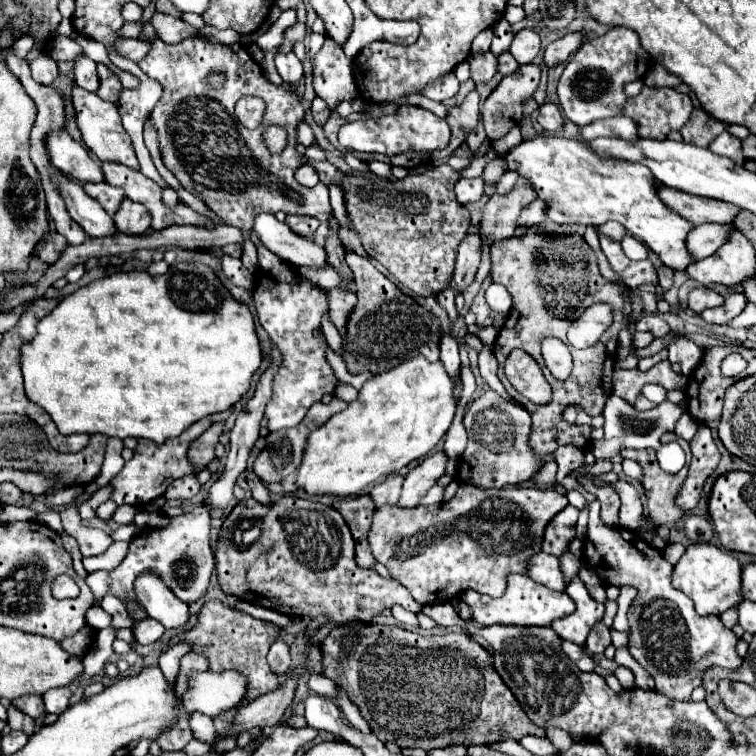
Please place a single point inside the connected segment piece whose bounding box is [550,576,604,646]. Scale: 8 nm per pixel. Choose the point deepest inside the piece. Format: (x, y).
(575, 627)

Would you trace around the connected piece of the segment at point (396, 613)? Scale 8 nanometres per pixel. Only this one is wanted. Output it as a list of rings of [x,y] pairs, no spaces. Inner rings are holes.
[[[392,606],[390,610],[392,610],[392,616],[394,616],[394,618],[396,618],[400,624],[404,624],[404,626],[418,626],[416,614],[406,612],[402,606]]]

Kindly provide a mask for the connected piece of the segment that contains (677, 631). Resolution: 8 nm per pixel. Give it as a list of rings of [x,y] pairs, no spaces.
[[[594,500],[589,505],[586,556],[604,584],[614,584],[618,588],[628,584],[638,590],[638,596],[628,610],[628,650],[656,680],[656,690],[672,700],[690,700],[690,694],[700,686],[706,668],[740,668],[742,658],[736,654],[738,636],[726,628],[718,616],[698,616],[692,600],[670,584],[674,566],[638,534],[630,532],[630,538],[626,538],[628,530],[602,524],[600,511],[600,502]]]

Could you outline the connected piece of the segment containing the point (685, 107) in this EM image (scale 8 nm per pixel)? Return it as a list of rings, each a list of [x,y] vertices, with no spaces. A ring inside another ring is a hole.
[[[644,86],[636,98],[628,98],[624,116],[640,124],[640,136],[664,140],[668,132],[680,130],[692,112],[692,100],[674,88]]]

